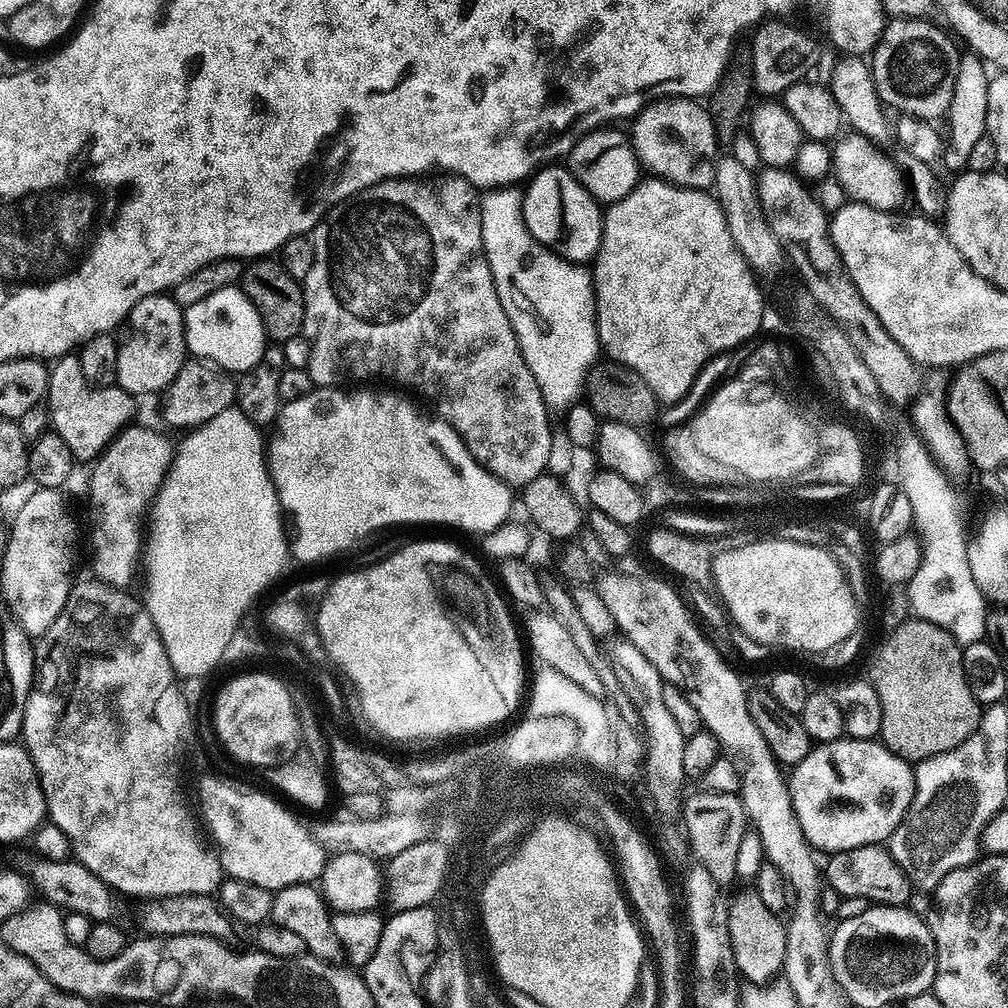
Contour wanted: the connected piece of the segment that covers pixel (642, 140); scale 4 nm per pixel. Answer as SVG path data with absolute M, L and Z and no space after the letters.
M661 98L649 102L632 121L630 139L643 167L653 177L680 188L708 190L716 183L716 131L709 109L696 98Z

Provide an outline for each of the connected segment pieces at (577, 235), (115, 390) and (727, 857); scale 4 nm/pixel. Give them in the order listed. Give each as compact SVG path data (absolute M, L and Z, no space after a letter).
M545 166L527 181L523 189L524 221L539 244L545 244L573 264L591 261L600 250L604 229L601 205L564 166Z
M69 354L59 357L49 367L46 407L48 409L50 428L51 431L58 434L58 438L62 438L62 442L66 442L66 446L70 446L70 454L73 461L95 461L96 457L108 447L109 442L119 434L121 429L127 428L133 421L135 416L132 415L136 412L136 404L138 404L137 397L126 391L125 388L119 386L97 386L87 380L82 374L79 355Z
M696 792L684 800L682 820L690 826L692 835L689 843L694 853L708 864L707 869L716 880L717 884L727 886L731 880L737 879L736 867L738 866L738 846L742 843L745 832L749 831L750 821L744 815L744 804L739 795L731 792Z

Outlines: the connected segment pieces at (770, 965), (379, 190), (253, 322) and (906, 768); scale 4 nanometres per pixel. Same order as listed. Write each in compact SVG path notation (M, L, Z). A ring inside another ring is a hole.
M752 890L742 892L734 898L731 897L727 918L730 926L730 942L734 946L734 962L741 977L752 986L771 985L784 971L784 959L786 958L785 921L777 913L772 912L770 906L766 906L766 902L762 902L762 898L758 898L755 891Z
M440 174L435 178L384 180L368 189L366 194L354 196L351 200L346 200L343 204L337 204L336 207L328 209L324 214L324 219L310 233L314 246L314 266L310 266L310 274L306 274L302 282L304 290L303 335L307 336L312 343L307 369L313 385L317 388L344 386L347 385L347 380L360 380L356 382L389 380L392 383L389 385L397 389L407 390L409 393L417 392L418 395L425 396L426 399L432 400L433 406L437 408L435 411L439 419L444 420L459 434L477 464L481 464L490 474L497 476L503 484L523 486L534 482L534 478L548 472L554 429L552 429L551 422L548 421L550 409L542 398L542 390L534 374L530 374L530 366L526 366L526 358L522 358L520 343L514 334L514 326L510 326L510 318L506 318L506 310L502 310L502 302L498 298L498 290L490 274L490 266L482 242L481 199L481 193L476 187L462 177Z
M239 286L214 290L202 302L194 302L194 306L184 309L184 337L193 357L223 368L229 374L250 370L262 358L266 347L262 318Z
M841 738L825 744L817 743L791 772L787 777L788 789L802 834L806 834L813 849L824 851L824 854L850 850L863 844L883 845L908 812L916 789L913 765L876 740Z

